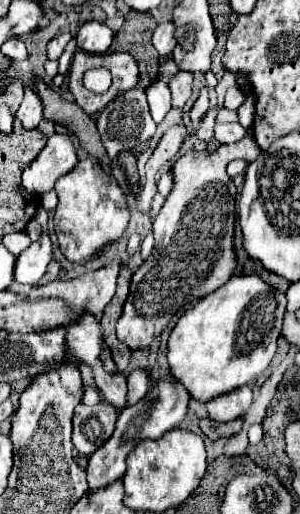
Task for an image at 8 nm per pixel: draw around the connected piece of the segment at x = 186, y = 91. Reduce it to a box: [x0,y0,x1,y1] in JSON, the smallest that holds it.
[168,72,192,108]

